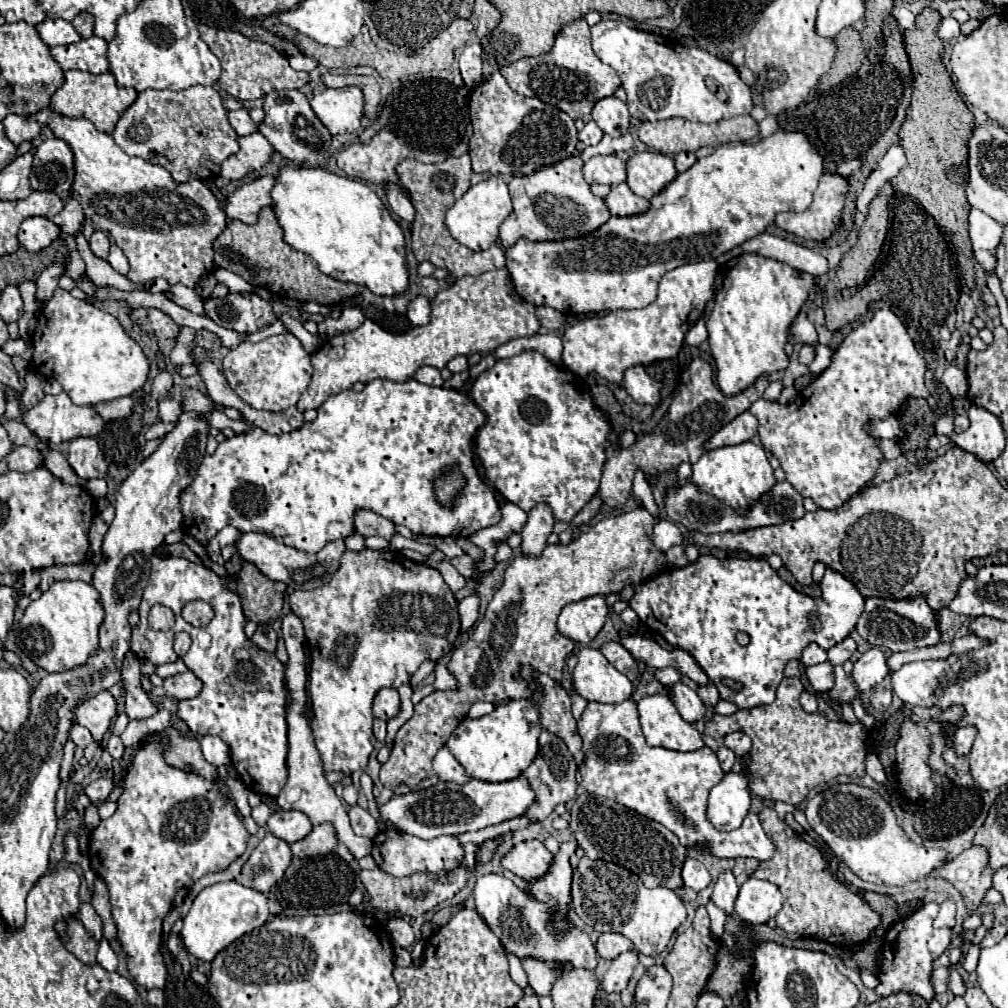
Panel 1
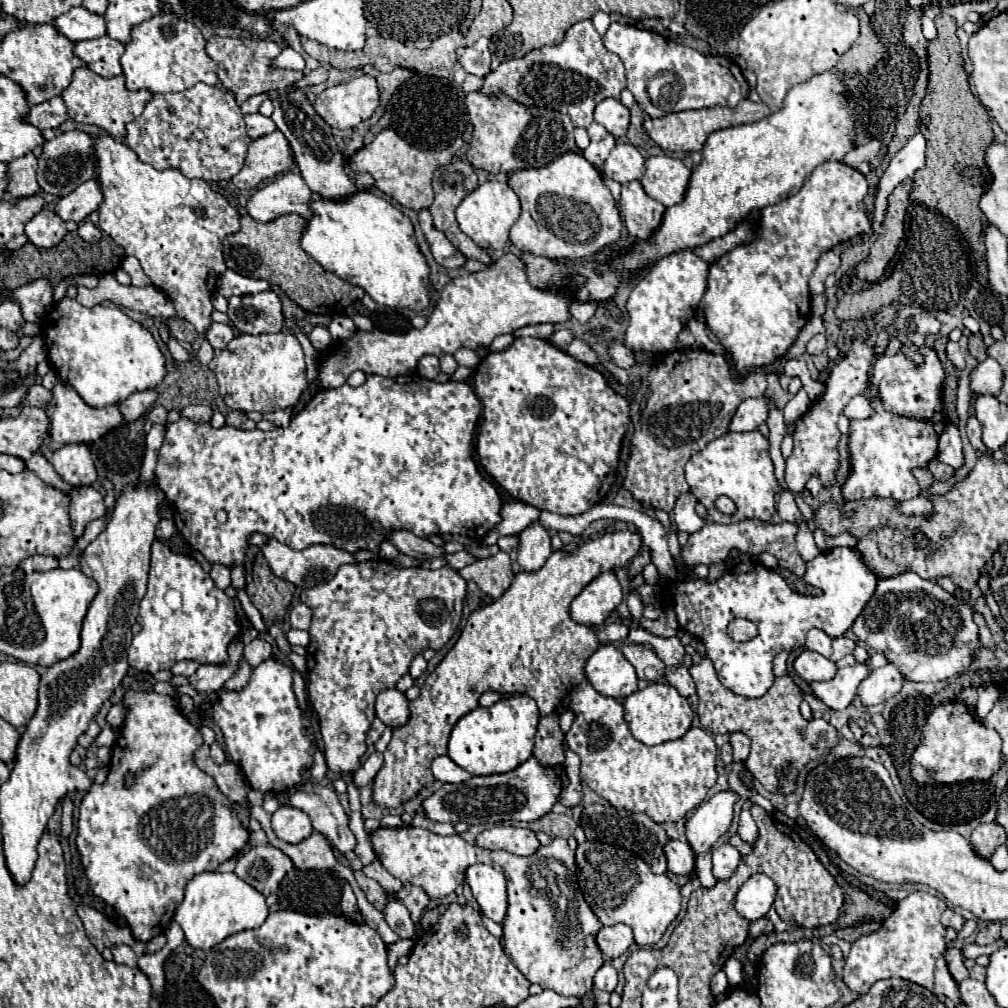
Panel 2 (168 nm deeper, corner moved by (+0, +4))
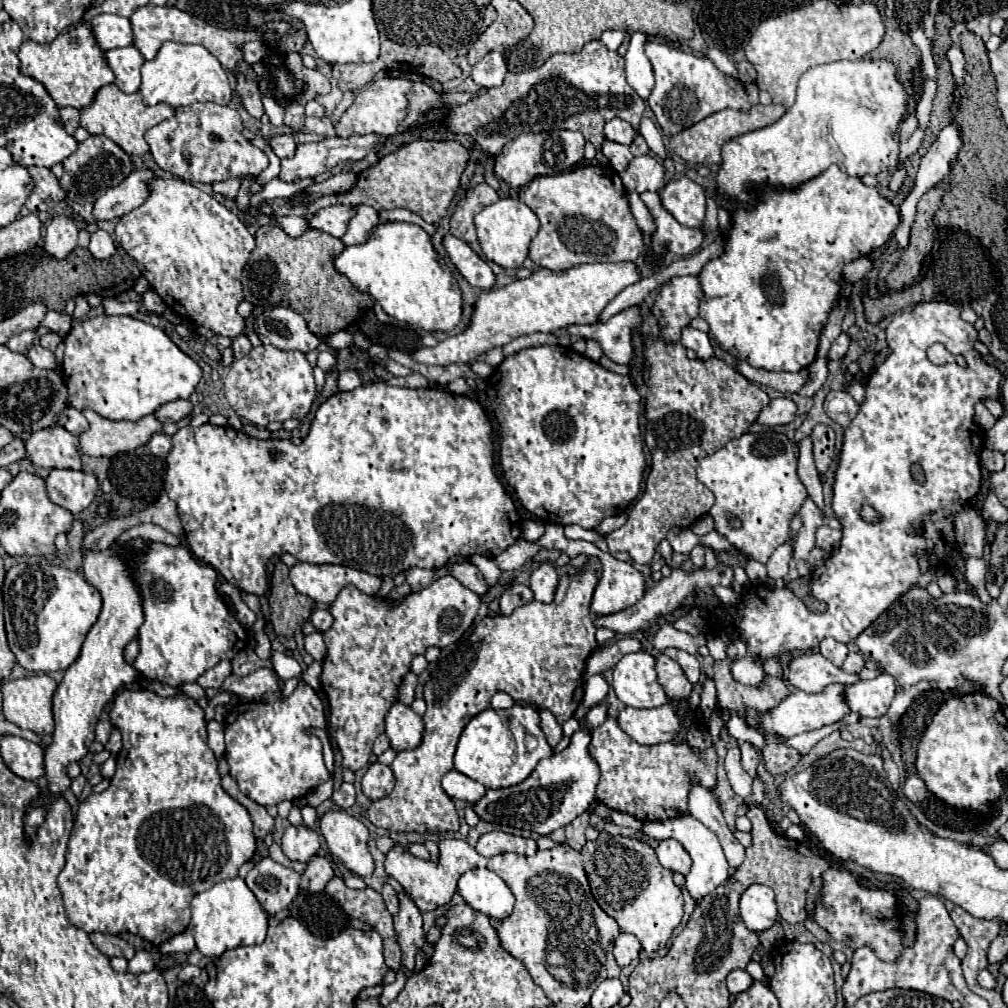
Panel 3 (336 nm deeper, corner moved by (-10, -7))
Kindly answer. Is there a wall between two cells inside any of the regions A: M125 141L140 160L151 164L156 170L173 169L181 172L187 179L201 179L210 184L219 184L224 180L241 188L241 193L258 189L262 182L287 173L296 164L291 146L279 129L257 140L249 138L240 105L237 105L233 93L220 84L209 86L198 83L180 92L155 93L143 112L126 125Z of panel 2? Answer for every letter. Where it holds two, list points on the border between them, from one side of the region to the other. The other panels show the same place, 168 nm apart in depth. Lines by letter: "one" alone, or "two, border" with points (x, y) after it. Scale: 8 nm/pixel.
A: two, border (252, 139), (248, 144), (244, 163), (230, 183)

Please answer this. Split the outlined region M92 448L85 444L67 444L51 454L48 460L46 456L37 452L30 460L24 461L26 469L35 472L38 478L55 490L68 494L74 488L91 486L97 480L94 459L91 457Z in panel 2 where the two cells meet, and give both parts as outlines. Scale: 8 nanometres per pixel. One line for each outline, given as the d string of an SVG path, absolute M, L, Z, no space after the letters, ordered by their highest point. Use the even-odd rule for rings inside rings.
M67 444L51 454L50 462L57 475L71 487L87 487L97 480L91 452L91 446Z
M40 452L35 453L30 460L26 460L24 463L26 469L31 470L31 472L35 472L39 479L43 480L43 482L45 482L48 486L55 488L55 490L68 495L69 492L73 490L73 487L67 484L67 482L64 482L64 480L57 475L57 472L55 472L52 467L50 459L48 460L46 456Z

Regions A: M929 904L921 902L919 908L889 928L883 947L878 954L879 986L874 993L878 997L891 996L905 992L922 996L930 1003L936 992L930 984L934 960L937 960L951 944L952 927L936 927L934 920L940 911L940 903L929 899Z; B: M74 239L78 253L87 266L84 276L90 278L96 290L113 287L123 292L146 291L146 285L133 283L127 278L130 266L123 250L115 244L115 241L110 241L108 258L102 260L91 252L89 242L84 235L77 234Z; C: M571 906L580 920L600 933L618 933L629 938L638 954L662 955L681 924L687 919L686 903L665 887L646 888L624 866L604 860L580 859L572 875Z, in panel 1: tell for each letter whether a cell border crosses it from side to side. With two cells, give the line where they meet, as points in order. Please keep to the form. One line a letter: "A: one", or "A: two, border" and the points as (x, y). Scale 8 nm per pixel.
A: one
B: two, border (106, 260), (114, 269), (126, 275)
C: one

